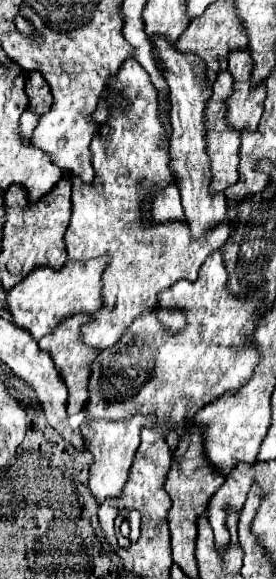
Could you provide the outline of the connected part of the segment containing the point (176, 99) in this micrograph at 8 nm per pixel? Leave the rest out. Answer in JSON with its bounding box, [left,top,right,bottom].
[154,39,228,239]

